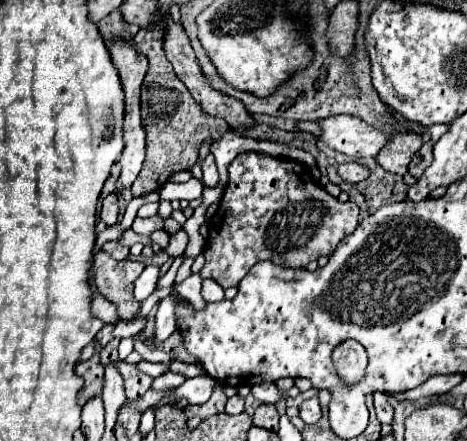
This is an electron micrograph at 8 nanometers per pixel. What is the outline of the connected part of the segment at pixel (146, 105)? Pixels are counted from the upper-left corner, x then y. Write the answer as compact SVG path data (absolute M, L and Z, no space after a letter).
M158 21L154 27L140 29L140 33L132 37L132 45L150 61L142 83L142 127L146 131L146 159L142 167L142 185L132 187L132 193L138 197L158 191L174 171L192 169L196 163L196 151L200 151L204 139L212 137L216 141L228 131L228 125L220 117L212 117L202 111L184 83L174 75L174 69L162 51L162 21Z

